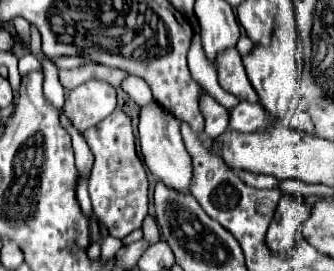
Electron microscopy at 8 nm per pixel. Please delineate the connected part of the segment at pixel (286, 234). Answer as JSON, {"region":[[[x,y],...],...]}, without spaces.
{"region":[[[293,194],[281,196],[275,210],[275,218],[265,236],[265,244],[271,254],[283,254],[293,246],[299,234],[299,226],[307,218],[307,210],[309,206],[305,202],[299,202]]]}

